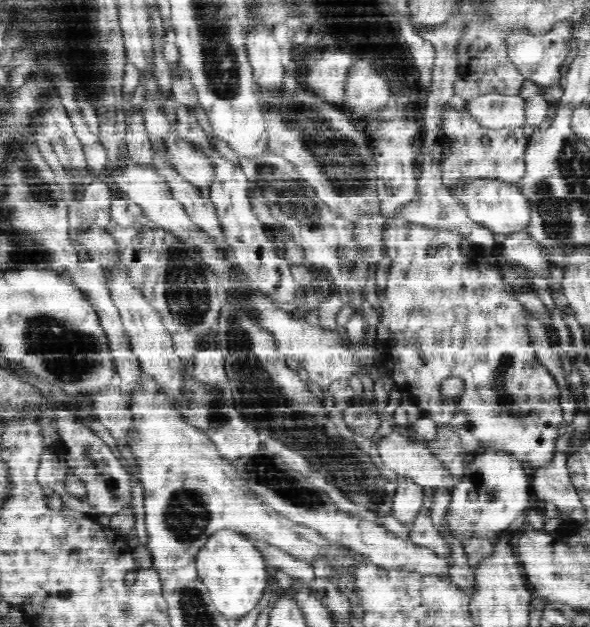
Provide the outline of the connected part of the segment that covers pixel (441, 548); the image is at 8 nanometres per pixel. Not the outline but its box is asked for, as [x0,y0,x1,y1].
[409,509,452,556]

